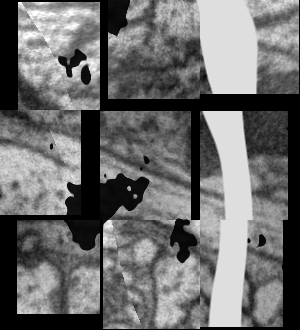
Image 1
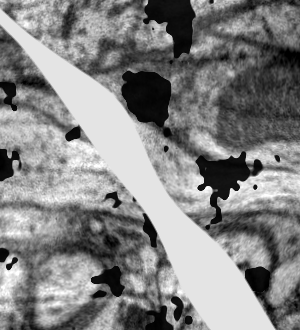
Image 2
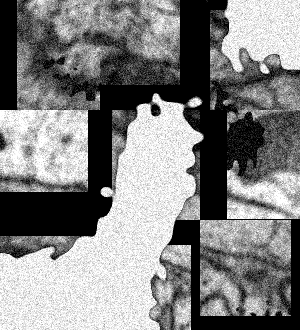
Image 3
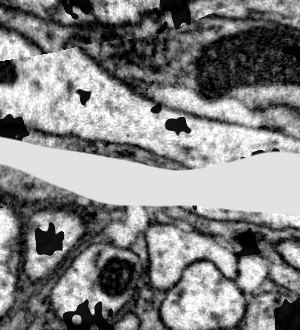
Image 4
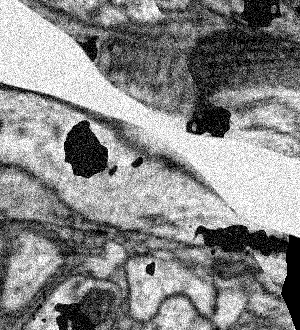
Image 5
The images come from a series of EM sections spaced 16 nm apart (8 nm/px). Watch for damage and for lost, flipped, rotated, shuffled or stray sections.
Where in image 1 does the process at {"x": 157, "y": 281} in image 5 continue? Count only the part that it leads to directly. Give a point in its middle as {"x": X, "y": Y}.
{"x": 187, "y": 276}

